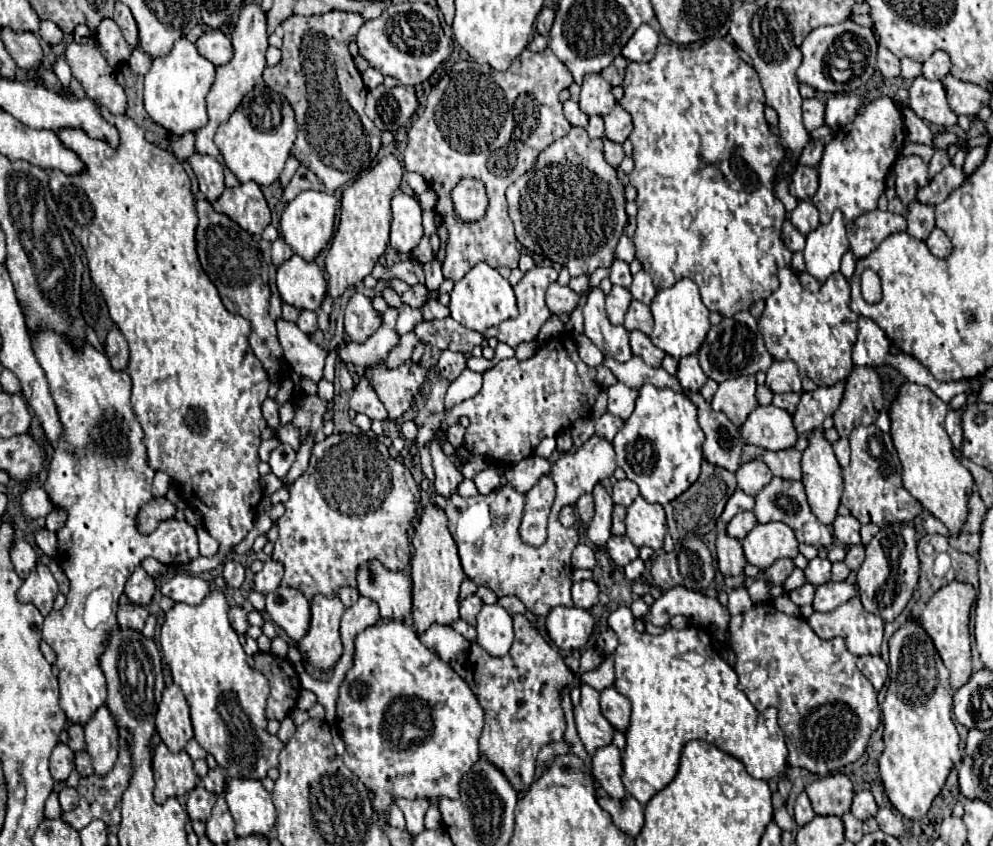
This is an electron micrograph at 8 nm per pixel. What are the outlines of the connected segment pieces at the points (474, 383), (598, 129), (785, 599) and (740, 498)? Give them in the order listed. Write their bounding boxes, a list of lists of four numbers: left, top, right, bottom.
[[445,368,481,412],[587,116,603,138],[773,594,801,618],[721,490,755,522]]

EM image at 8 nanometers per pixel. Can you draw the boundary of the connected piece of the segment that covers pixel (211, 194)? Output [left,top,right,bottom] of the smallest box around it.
[187,152,225,202]

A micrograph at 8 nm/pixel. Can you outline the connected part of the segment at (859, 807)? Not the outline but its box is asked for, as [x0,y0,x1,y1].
[851,790,877,822]

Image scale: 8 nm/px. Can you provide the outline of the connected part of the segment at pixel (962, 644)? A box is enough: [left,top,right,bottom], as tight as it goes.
[921,582,975,690]

